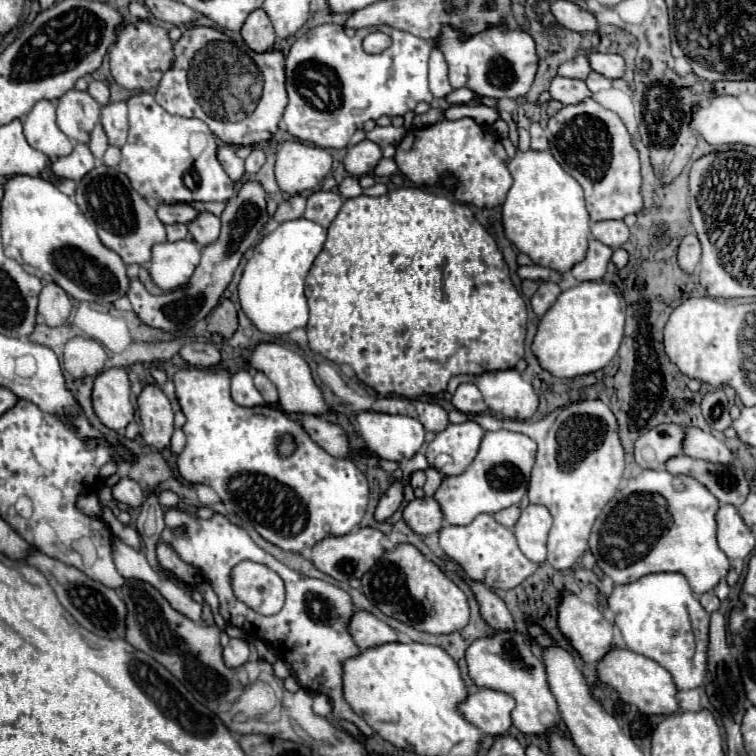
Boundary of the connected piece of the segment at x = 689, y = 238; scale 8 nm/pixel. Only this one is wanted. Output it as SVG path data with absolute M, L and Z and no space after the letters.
M687 234L677 248L677 264L683 272L693 274L699 266L699 258L701 258L701 244L699 244L697 236Z

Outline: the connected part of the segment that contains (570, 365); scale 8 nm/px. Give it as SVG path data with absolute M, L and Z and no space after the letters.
M585 282L557 298L557 304L541 318L533 340L533 352L541 366L557 378L575 378L605 368L619 350L625 326L625 300L615 284Z

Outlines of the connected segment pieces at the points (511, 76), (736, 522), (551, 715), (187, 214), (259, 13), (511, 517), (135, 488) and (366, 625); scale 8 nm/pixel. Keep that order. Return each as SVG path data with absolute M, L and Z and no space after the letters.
M445 26L441 30L441 40L437 48L443 52L449 66L449 82L453 88L469 88L479 96L487 98L521 98L529 92L535 72L537 72L537 54L533 38L509 26L489 28L465 42L459 40L459 34Z
M721 506L717 512L719 548L729 560L747 558L755 550L755 538L735 506Z
M497 632L491 638L475 640L467 648L467 664L469 676L481 688L487 686L491 690L501 690L515 698L517 706L513 710L513 726L529 736L543 736L559 726L561 716L557 712L557 704L547 686L545 666L541 658L537 658L531 650L531 640L519 632Z
M163 204L163 206L157 208L157 216L163 224L191 224L199 214L201 212L197 208L187 206L187 204L183 204L183 206Z
M257 8L249 14L249 18L245 20L245 24L241 28L241 36L247 42L247 46L255 52L265 52L275 42L275 32L273 32L271 20L261 8Z
M509 506L509 508L501 510L501 512L497 512L497 514L495 514L495 520L497 520L499 524L507 526L507 528L513 528L515 522L517 522L517 518L519 518L519 514L521 514L521 512L519 512L517 506Z
M121 478L113 488L111 488L111 492L113 492L113 498L117 500L117 502L123 502L123 504L127 504L127 506L133 506L133 508L137 508L137 506L141 506L143 504L143 490L139 488L139 484L137 482L133 482L131 478Z
M355 612L353 620L349 624L349 632L361 650L369 650L369 648L375 648L381 644L399 642L397 632L391 626L387 626L385 622L377 620L369 612Z

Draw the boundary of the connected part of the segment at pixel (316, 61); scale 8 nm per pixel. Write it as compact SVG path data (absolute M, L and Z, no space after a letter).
M323 24L313 28L309 36L297 38L285 60L289 94L285 124L291 136L321 148L345 148L353 132L361 130L367 120L403 116L407 110L415 110L419 102L433 102L427 86L431 42L389 26L379 30L389 34L393 44L375 56L357 52L359 38L349 38L339 24Z

